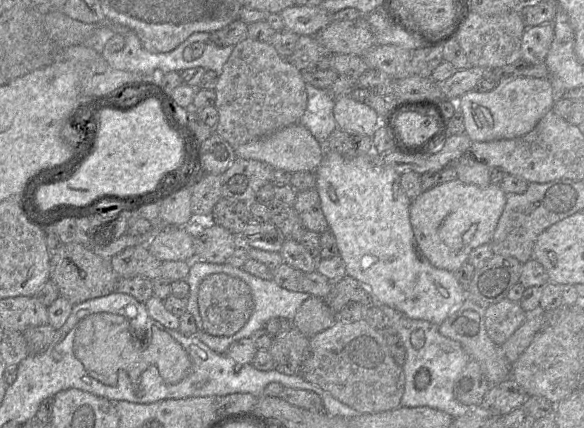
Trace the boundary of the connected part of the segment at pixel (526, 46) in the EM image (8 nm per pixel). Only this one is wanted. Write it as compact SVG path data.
M553 24L527 27L521 43L521 57L527 64L541 64L554 40Z

